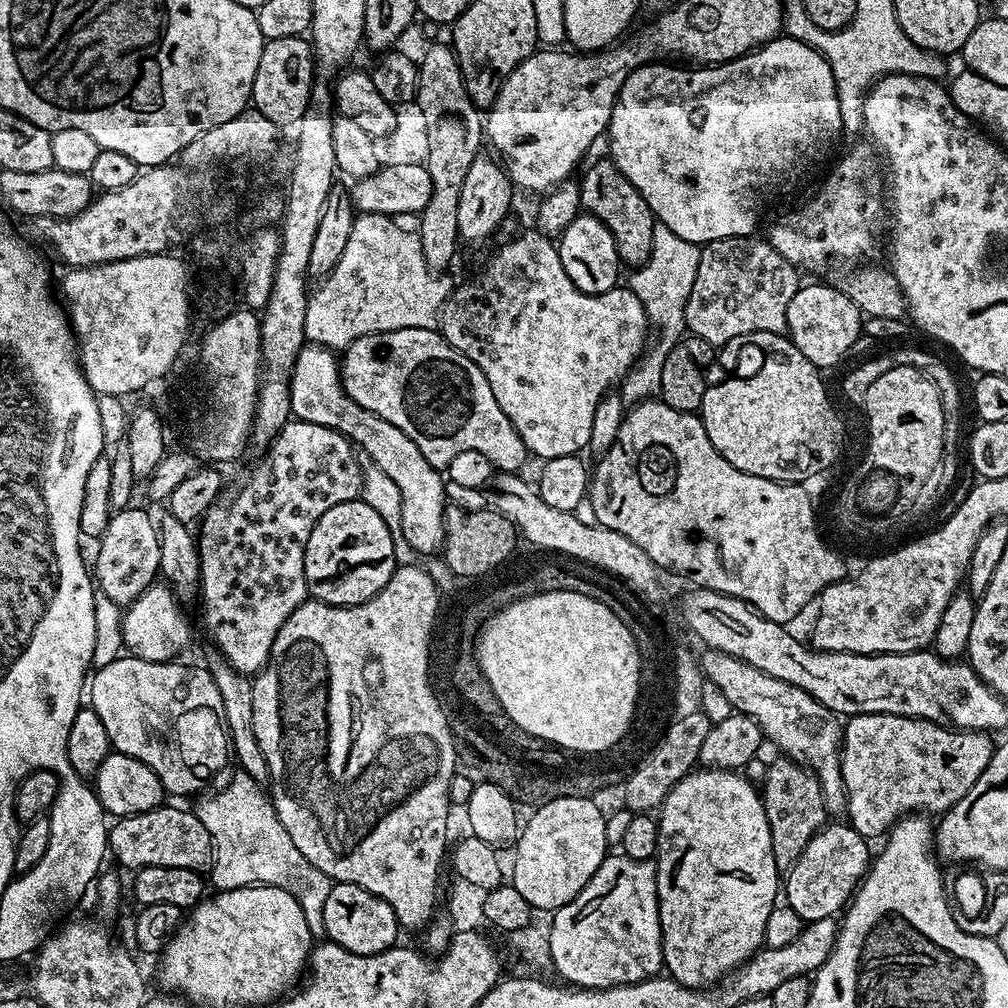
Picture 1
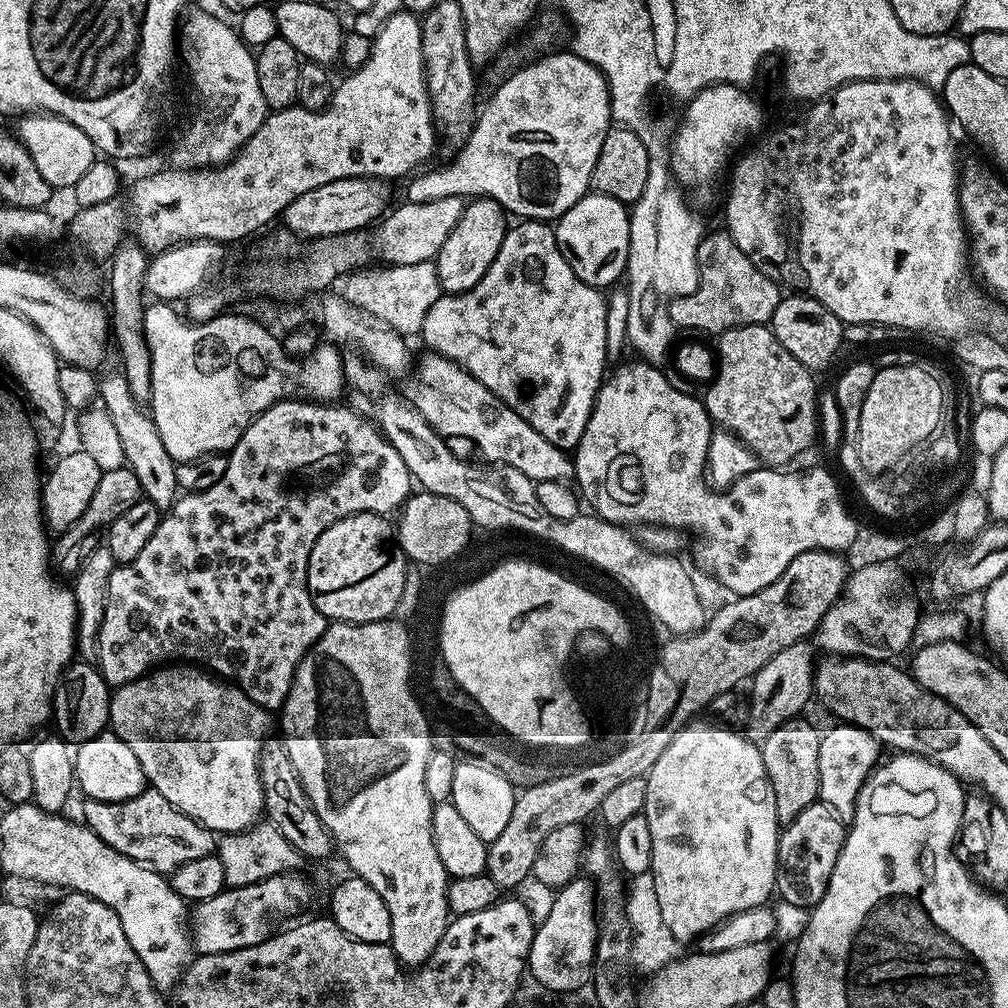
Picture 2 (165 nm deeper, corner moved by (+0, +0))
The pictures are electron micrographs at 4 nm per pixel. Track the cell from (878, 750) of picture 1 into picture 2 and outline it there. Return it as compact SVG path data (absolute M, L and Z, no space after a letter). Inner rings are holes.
M840 722L836 726L821 735L818 746L818 800L827 804L838 819L848 822L856 813L856 799L862 786L868 781L873 768L881 763L882 745L865 729L853 724Z

